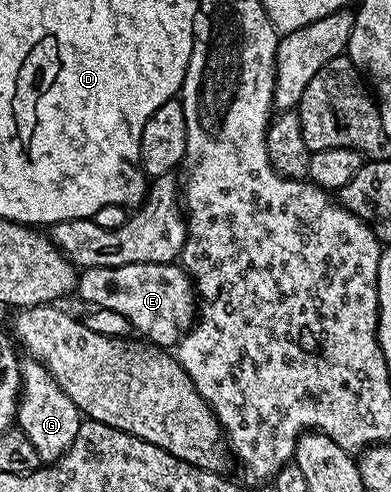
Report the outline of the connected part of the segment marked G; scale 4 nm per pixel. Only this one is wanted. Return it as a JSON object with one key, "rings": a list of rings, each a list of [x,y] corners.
{"rings":[[[25,359],[20,366],[20,405],[16,407],[16,424],[30,438],[38,458],[42,462],[55,462],[66,454],[74,442],[82,423],[80,409],[70,402],[66,390],[54,382],[54,378],[39,360]]]}

